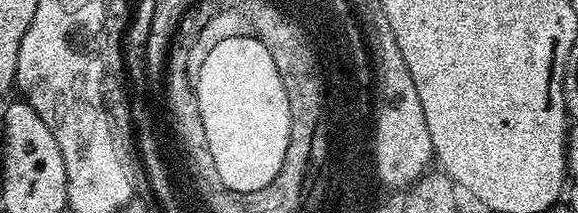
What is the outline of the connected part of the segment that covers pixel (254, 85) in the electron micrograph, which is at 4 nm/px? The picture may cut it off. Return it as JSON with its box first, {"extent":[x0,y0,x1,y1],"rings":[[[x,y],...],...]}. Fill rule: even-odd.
{"extent":[194,37,291,190],"rings":[[[252,37],[226,38],[207,55],[194,83],[218,178],[230,190],[262,190],[278,174],[291,142],[290,105],[270,50]]]}

